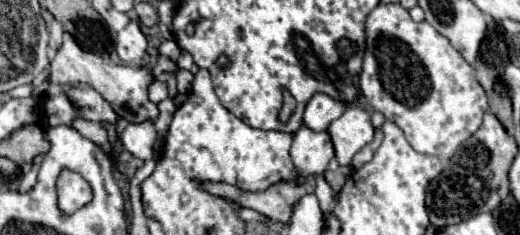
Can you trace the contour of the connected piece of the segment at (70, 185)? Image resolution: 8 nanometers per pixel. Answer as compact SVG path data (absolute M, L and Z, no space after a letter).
M61 170L57 178L57 204L65 214L73 214L91 202L91 186L87 180L71 170Z

